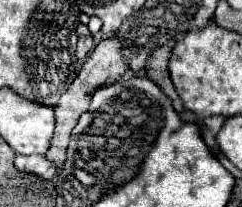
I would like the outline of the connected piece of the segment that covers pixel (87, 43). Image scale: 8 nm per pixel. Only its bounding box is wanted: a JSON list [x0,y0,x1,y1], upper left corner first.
[75,25,95,59]

